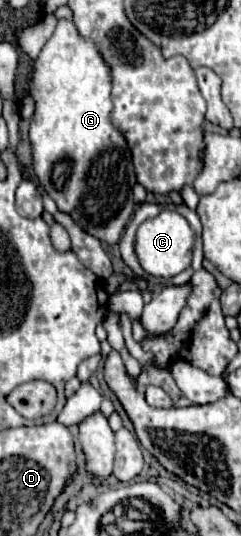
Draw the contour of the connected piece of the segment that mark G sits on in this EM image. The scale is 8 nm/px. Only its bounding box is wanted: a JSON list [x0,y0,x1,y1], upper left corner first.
[29,19,137,245]

